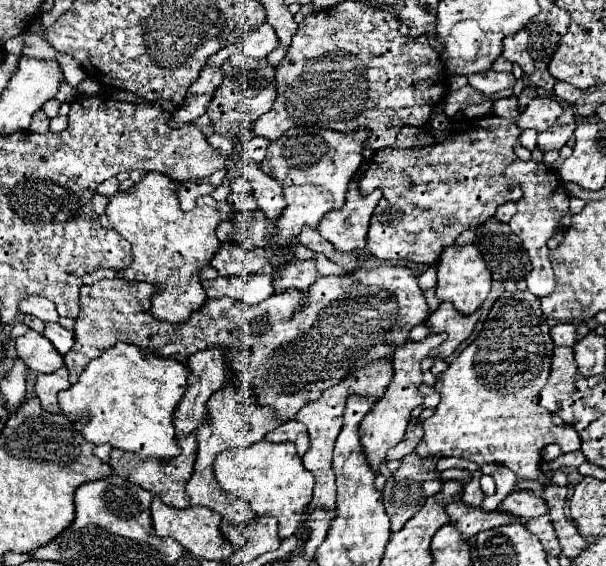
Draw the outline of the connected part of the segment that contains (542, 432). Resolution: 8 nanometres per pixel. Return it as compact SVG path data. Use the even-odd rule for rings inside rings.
M529 290L503 292L491 306L477 338L437 376L435 390L441 394L441 402L435 414L423 422L425 436L415 452L423 458L461 456L477 466L501 464L519 478L535 480L543 446L557 444L563 452L579 450L577 432L553 424L551 412L535 404L535 390L549 380L553 350L541 300Z

